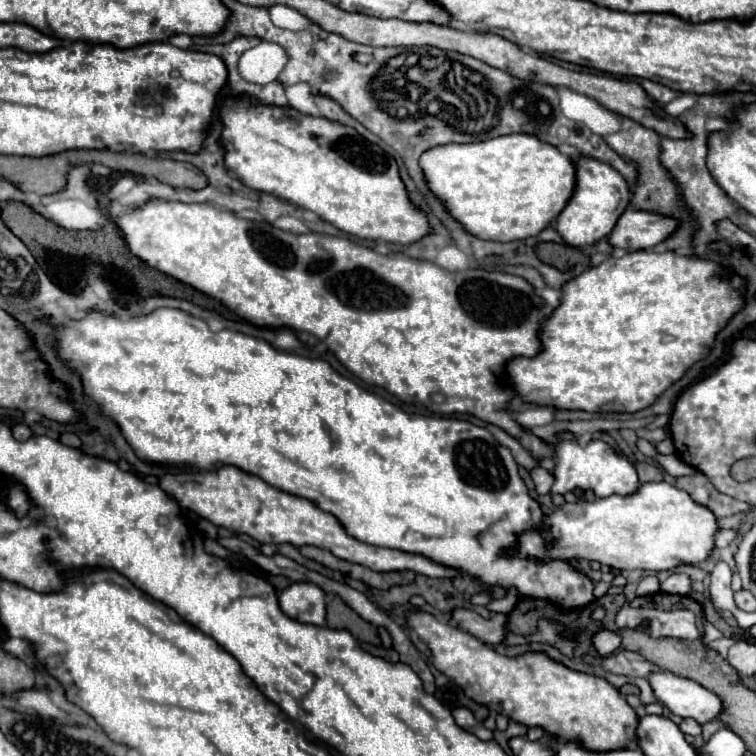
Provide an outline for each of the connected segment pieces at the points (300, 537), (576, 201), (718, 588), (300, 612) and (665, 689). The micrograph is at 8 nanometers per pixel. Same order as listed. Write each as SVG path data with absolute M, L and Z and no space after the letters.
M224 466L220 470L214 470L214 472L198 472L196 476L194 474L180 474L180 476L170 476L168 474L168 476L162 476L160 478L160 488L164 492L168 492L182 508L192 510L198 516L210 520L212 524L224 526L224 528L228 528L228 530L232 530L236 534L248 534L248 536L252 536L254 540L258 540L262 544L292 544L292 546L310 544L310 546L326 548L326 550L330 550L332 554L336 554L342 560L368 566L374 572L412 570L416 574L424 574L424 576L430 576L430 578L454 578L454 576L462 576L460 570L442 566L442 564L432 562L430 558L420 556L420 554L408 554L408 552L400 552L400 550L392 550L392 548L380 548L380 546L364 544L364 542L352 538L350 534L346 534L344 526L332 514L322 512L310 500L300 498L300 496L294 496L294 494L288 494L288 492L282 492L282 490L276 490L276 488L268 486L262 478L256 478L252 474L244 474L242 470L236 470L236 466Z
M578 156L572 160L576 168L576 184L570 200L556 216L556 230L564 236L564 242L570 246L590 246L600 238L608 236L608 230L616 224L616 218L626 210L630 202L630 188L626 180L606 162L600 162L592 156Z
M716 562L714 570L712 570L712 582L710 582L710 598L716 606L716 610L724 610L724 608L736 608L734 600L732 600L732 590L730 590L730 566L726 562Z
M292 584L280 594L280 608L288 618L302 624L326 626L324 592L316 584Z
M658 670L650 672L646 680L658 702L680 718L694 718L704 724L720 716L720 698L690 678Z

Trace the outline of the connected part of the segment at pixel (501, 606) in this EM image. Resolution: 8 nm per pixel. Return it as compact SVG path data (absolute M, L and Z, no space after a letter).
M512 588L506 591L501 599L492 600L486 605L486 608L493 613L508 614L518 602L517 591Z

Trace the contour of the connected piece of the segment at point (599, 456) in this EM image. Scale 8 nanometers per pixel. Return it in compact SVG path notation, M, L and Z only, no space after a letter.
M560 432L558 442L554 444L554 468L550 470L554 476L552 494L566 494L572 490L592 490L598 498L606 498L608 494L632 494L640 486L638 474L634 466L612 450L604 440L590 440L586 446L580 446L574 434Z

